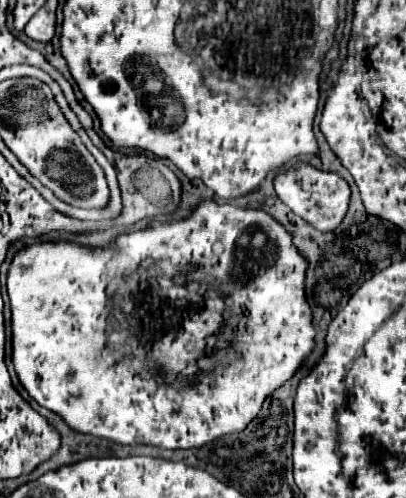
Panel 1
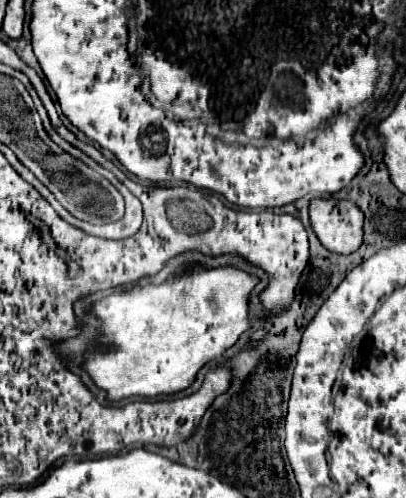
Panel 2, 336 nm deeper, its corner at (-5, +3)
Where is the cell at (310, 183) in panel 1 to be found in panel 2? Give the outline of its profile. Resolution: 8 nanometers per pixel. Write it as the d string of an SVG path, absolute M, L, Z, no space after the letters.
M313 198L309 202L311 228L321 244L339 254L351 254L363 240L363 212L351 200Z

